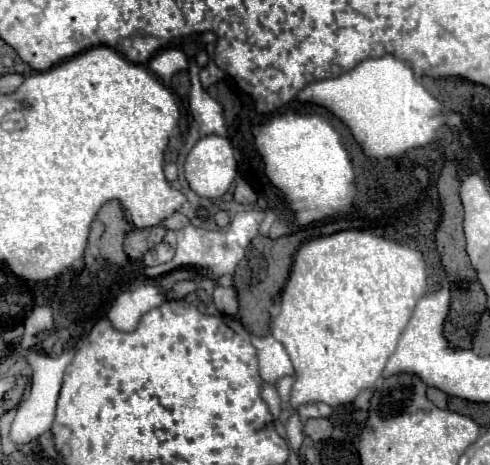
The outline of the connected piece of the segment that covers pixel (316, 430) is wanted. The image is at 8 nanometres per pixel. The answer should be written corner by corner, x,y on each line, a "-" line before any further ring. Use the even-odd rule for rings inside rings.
314,418
314,420
308,420
306,426
304,426
304,434
310,436
314,442
318,440
328,440
332,436
332,422
326,420
326,418

